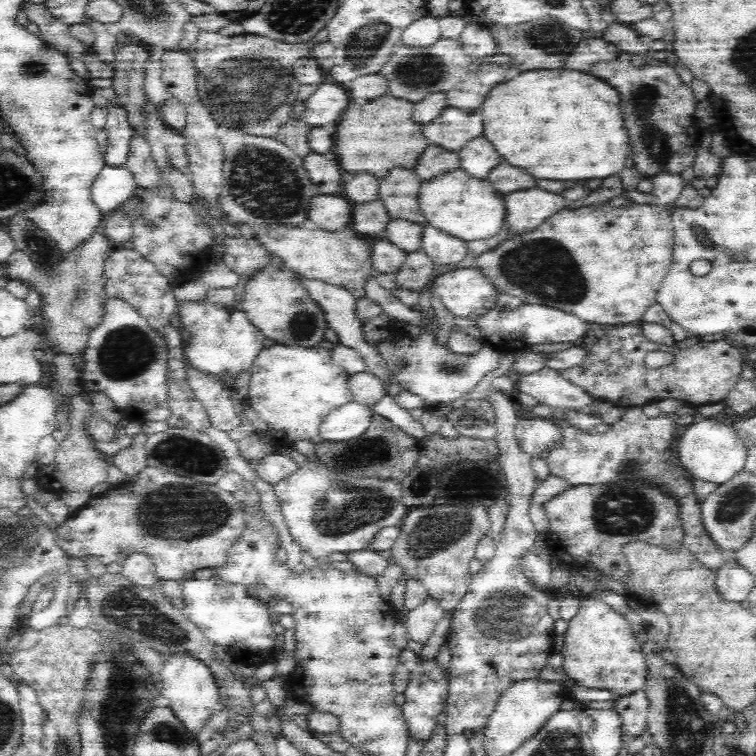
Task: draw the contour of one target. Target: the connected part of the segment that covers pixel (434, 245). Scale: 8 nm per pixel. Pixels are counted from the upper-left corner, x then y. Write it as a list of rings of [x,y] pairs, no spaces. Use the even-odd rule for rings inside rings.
[[[426,224],[420,236],[420,250],[430,257],[436,270],[442,266],[460,264],[466,256],[465,240],[450,236],[432,225]]]

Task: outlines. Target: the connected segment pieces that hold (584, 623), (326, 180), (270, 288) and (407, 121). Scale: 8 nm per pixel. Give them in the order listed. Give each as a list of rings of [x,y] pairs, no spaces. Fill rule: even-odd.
[[[584,599],[578,614],[568,621],[563,649],[563,671],[575,680],[576,686],[603,688],[618,697],[636,692],[644,687],[648,676],[647,653],[638,644],[636,636],[630,630],[630,623],[624,614],[614,611],[610,606],[596,599]]]
[[[311,152],[302,157],[302,166],[310,183],[318,195],[338,195],[340,192],[340,170],[334,160],[328,160],[325,155]]]
[[[280,264],[270,265],[266,272],[260,272],[256,278],[249,280],[242,300],[243,312],[251,324],[266,339],[275,343],[288,345],[316,345],[321,344],[327,322],[324,320],[322,310],[309,298],[306,290],[293,278],[293,273]]]
[[[380,96],[364,106],[348,106],[338,122],[334,136],[334,154],[342,170],[358,174],[370,172],[382,180],[392,168],[414,168],[427,140],[422,136],[422,128],[412,122],[414,104],[406,100],[396,100],[392,96]]]

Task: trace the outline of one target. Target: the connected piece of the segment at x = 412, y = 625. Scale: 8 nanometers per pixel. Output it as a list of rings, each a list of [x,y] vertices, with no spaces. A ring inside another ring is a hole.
[[[427,595],[420,604],[415,604],[407,614],[406,630],[407,638],[416,642],[424,643],[430,638],[432,630],[440,618],[444,616],[445,610],[440,606],[437,598]]]

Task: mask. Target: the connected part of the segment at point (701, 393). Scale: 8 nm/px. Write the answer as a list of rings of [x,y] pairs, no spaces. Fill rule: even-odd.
[[[590,324],[588,334],[581,342],[578,346],[586,353],[580,364],[558,370],[558,373],[594,399],[616,407],[643,407],[666,398],[682,400],[693,407],[720,403],[741,378],[739,350],[726,339],[714,342],[700,340],[688,348],[682,348],[677,344],[655,344],[644,336],[640,324]],[[651,350],[670,352],[674,360],[667,366],[649,369],[644,364],[644,357]]]

